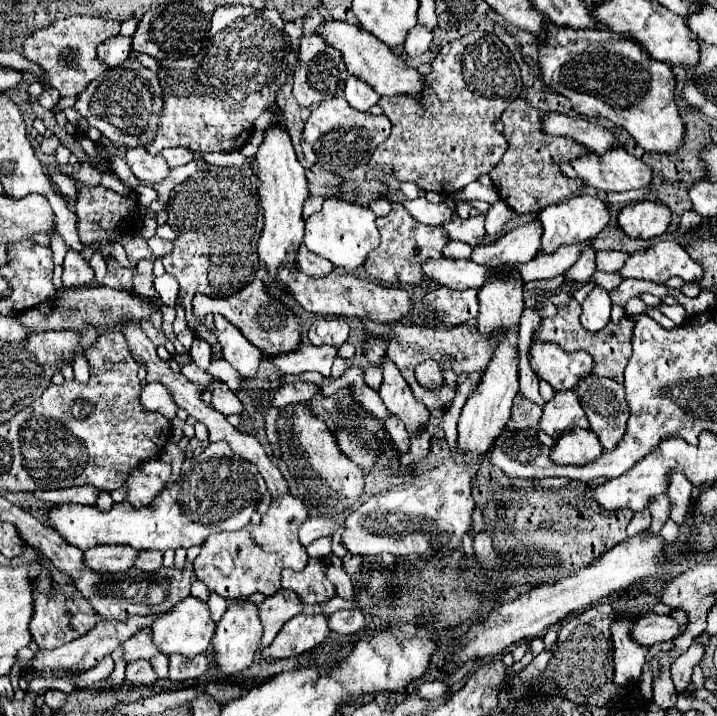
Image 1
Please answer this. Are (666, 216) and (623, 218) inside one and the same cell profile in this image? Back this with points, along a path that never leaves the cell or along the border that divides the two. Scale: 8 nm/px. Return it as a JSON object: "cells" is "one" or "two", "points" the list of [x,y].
{"cells":"one","points":[[660,214]]}

